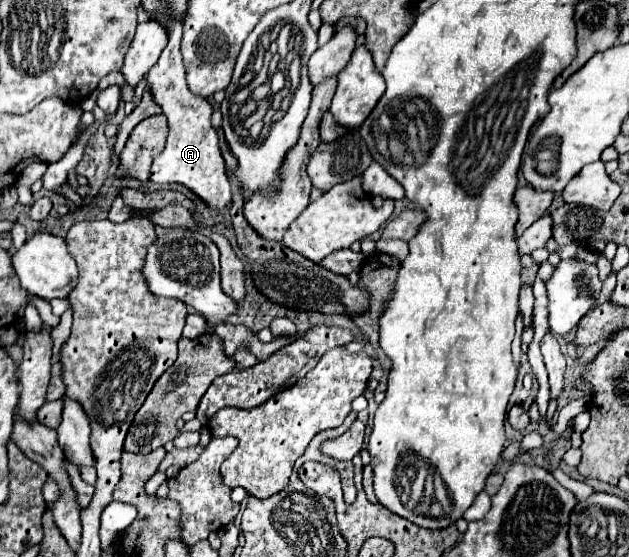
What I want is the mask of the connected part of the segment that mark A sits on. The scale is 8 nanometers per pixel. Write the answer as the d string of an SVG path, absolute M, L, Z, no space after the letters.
M171 21L169 43L163 49L159 61L147 73L149 91L157 105L161 105L163 115L169 119L169 143L165 151L155 157L149 181L153 183L179 183L205 201L211 209L219 211L231 201L231 183L225 171L225 161L219 151L219 135L211 125L213 107L205 97L189 91L185 81L185 67L181 61L179 45L183 35L183 23Z

